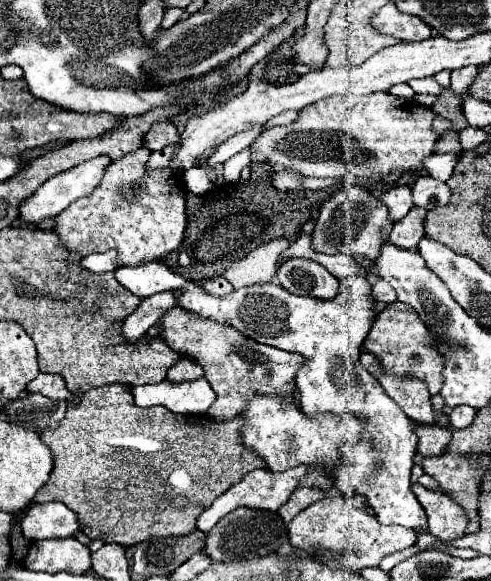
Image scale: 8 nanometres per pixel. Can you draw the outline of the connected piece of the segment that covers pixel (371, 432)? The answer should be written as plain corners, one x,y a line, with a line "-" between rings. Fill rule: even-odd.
302,233
280,258
278,265
281,265
284,259
304,258
316,261
322,264
331,274
335,274
335,278
339,280
339,290
337,296
333,300
317,300
317,298
297,298
297,296
289,296
285,290
281,292
253,292
253,286
249,288
241,288
241,290
233,290
229,296
225,298
215,298
215,296
205,296
203,288
193,288
193,282
187,282
183,276
173,274
165,264
153,260
153,262
143,262
139,266
119,266
115,270
115,280
127,288
131,294
139,296
139,298
147,298
151,294
169,290
169,288
185,288
185,296
181,296
181,308
205,318
205,320
213,320
219,324
229,324
235,330
239,330
243,336
261,342
261,344
269,344
273,348
285,350
287,352
297,352
301,356
305,356
305,364
301,366
301,372
297,374
297,390
299,390
299,404
301,410
307,416
319,416
319,414
337,414
337,416
361,416
365,420
365,430
361,434
361,440
353,446
349,444
341,444
341,454
337,464
325,472
325,476
333,478
333,488
341,490
343,494
351,496
351,494
359,494
365,498
365,502
369,504
369,508
373,508
377,520
381,524
401,524
405,528
413,528
413,530
425,530
425,510
421,508
417,496
411,490
411,468
413,468
413,460
415,460
415,448
417,448
417,436
413,432
411,420
403,414
403,410
383,392
381,384
359,364
359,354
361,354
361,344
367,336
367,332
373,326
373,320
377,316
375,310
375,300
371,296
371,284
367,282
367,272
361,264
357,264
357,260
353,256
347,254
321,254
315,252
311,248
311,234

